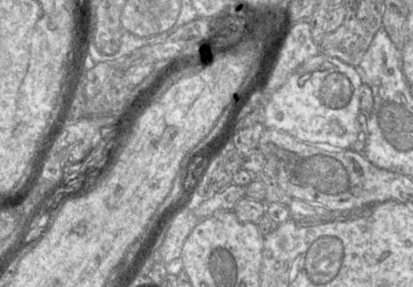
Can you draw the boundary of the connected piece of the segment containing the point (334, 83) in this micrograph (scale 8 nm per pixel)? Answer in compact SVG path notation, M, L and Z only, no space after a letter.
M319 53L304 61L286 83L267 99L261 122L265 128L284 131L307 144L329 144L336 149L351 149L357 139L362 84L363 77L357 67L344 63L337 57Z

